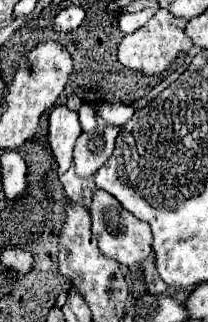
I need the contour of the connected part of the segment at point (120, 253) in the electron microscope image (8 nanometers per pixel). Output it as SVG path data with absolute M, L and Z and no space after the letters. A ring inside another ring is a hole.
M94 190L92 192L92 204L90 204L90 214L92 214L92 234L98 240L98 248L102 254L108 258L124 264L124 266L134 266L140 264L146 256L152 252L152 232L148 224L136 220L128 210L120 206L120 202L110 196L104 190Z

